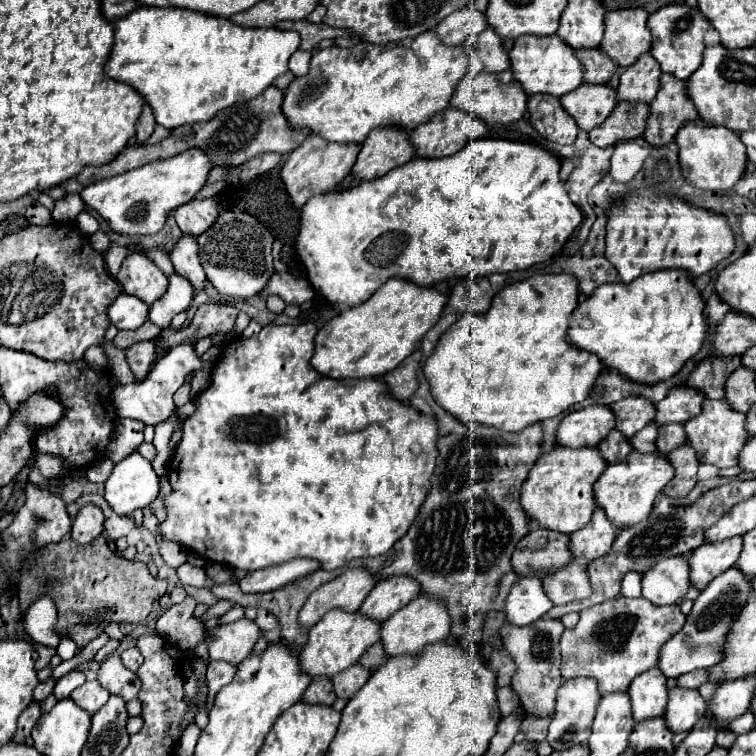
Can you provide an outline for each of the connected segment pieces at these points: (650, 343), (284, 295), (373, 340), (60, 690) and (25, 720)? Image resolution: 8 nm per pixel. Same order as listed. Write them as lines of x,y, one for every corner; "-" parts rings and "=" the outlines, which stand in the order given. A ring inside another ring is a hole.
659,270
638,276
630,284
604,284
596,288
588,298
584,298
574,314
568,328
568,342
578,348
592,352
600,362
616,370
620,376
638,382
638,384
656,384
672,378
686,360
690,360
704,344
708,324
704,320
704,300
690,280
688,272
683,270
=
274,274
268,282
268,286
260,292
262,298
268,298
270,294
278,294
286,304
304,304
306,300
314,298
314,288
304,278
294,278
292,274
=
400,278
388,280
370,300
334,316
322,330
318,330
318,334
314,338
314,356
310,358
310,364
322,376
338,378
338,380
382,378
386,372
394,370
404,358
408,358
414,352
416,342
422,340
424,334
438,322
438,318
444,310
444,304
446,304
446,296
434,288
420,288
420,286
400,280
=
72,670
72,672
64,674
64,676
62,676
62,678
56,682
56,686
54,686
52,694
56,696
56,700
70,698
72,690
76,690
78,686
82,686
84,682
86,682
86,676
84,676
80,670
=
32,702
24,712
22,712
22,716
20,716
20,720
18,720
18,730
16,730
16,736
12,738
12,742
16,742
16,744
20,744
20,742
24,742
28,736
30,736
30,732
32,732
32,728
34,728
34,724
36,724
36,720
40,718
40,704
38,702

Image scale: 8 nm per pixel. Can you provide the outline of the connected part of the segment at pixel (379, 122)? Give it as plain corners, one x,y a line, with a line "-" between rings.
432,30
408,40
392,42
380,50
376,44
368,42
360,42
352,48
324,48
312,56
308,76
296,76
284,90
282,112
288,116
290,128
308,128
312,134
338,144
362,144
368,132
382,126
398,126
410,132
418,124
428,122
436,112
446,110
450,96
466,76
472,60
476,60
476,56
466,52
464,46
440,44

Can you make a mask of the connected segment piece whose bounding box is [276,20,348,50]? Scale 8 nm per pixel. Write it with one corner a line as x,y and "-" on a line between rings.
284,20
284,22
276,24
276,28
278,30
294,30
294,32
298,32
300,34
300,50
312,50
320,40
348,34
346,30
330,28
326,24
312,24
308,20
298,20
298,22

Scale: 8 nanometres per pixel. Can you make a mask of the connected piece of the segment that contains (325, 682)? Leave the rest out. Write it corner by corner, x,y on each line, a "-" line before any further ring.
326,676
314,678
310,682
310,686
304,690
302,700
308,704
324,704
324,706
332,706
336,700
336,694
332,690
332,682

